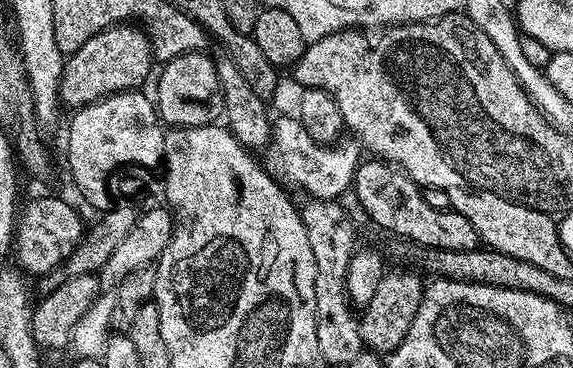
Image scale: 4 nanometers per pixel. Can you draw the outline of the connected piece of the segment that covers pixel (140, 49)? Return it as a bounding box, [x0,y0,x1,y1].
[60,23,155,111]

